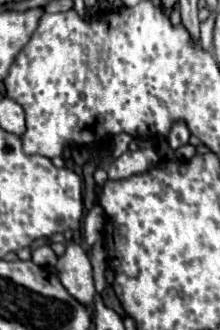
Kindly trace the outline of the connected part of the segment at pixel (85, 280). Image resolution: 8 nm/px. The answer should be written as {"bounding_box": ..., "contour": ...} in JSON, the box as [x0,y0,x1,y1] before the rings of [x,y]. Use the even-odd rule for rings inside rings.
{"bounding_box":[56,243,96,307],"contour":[[[66,243],[66,253],[58,259],[56,273],[64,289],[84,307],[94,301],[96,289],[92,283],[92,265],[84,247],[76,243]]]}

